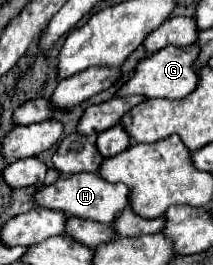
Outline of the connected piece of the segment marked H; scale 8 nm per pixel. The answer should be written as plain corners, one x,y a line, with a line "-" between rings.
77,173
71,177
59,177
55,183
41,187
35,193
35,201
47,209
61,209
71,217
113,223
115,217
129,205
129,187
123,183
107,183
97,173

